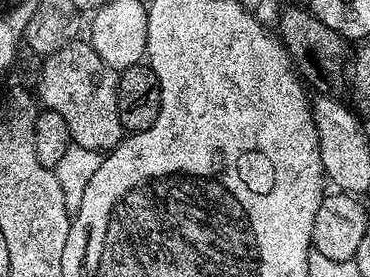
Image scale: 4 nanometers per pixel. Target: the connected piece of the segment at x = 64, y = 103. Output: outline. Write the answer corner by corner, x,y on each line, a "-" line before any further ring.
62,43
45,58
38,77
36,97
45,108
57,111
68,123
73,144
96,155
105,155
122,142
124,130
118,110
119,70
108,67
88,43

